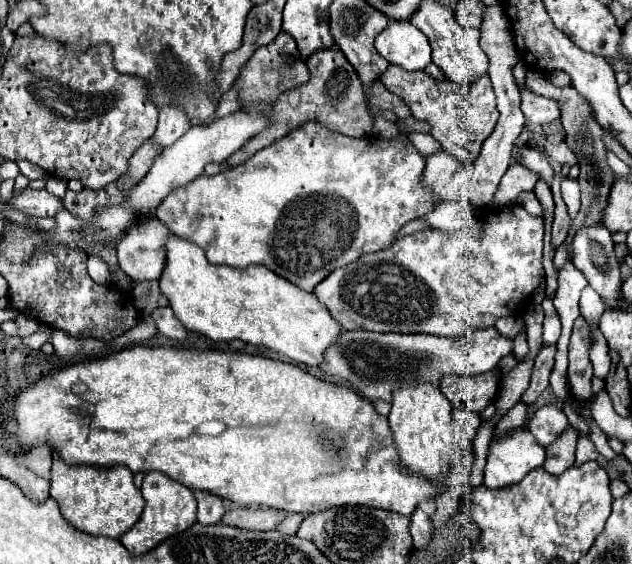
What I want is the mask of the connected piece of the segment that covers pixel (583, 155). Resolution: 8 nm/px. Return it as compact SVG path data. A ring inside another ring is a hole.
M530 68L526 70L524 86L530 88L534 94L542 94L542 96L554 98L560 104L560 108L562 108L562 126L564 126L564 134L566 134L564 142L576 154L578 166L580 166L578 184L580 184L580 204L582 206L580 206L580 210L576 214L576 220L572 222L574 232L578 232L580 226L598 224L602 220L602 216L604 216L606 206L608 206L608 196L610 196L610 188L614 184L616 174L610 170L610 166L606 162L606 148L604 148L604 142L602 142L602 128L598 126L590 104L572 86L558 88L558 86L550 84L544 76L540 76L540 72L530 70Z

